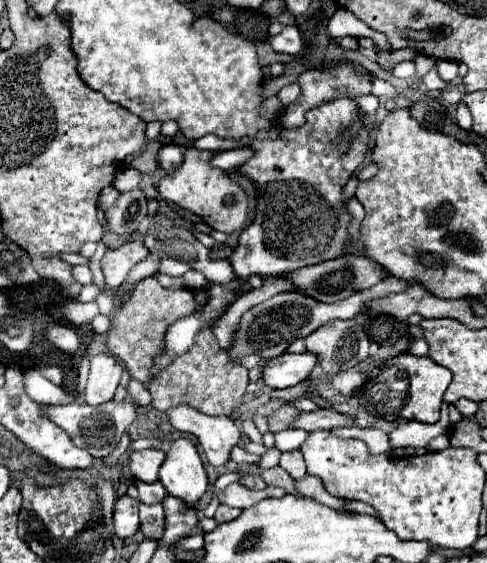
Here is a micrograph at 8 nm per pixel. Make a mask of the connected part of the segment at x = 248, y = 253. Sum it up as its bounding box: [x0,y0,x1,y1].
[156,99,370,369]

